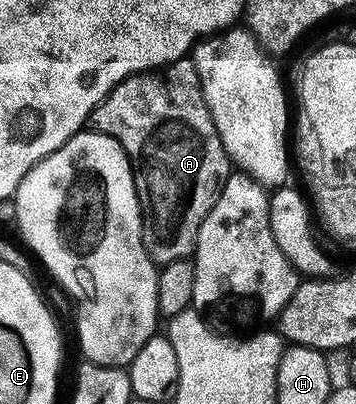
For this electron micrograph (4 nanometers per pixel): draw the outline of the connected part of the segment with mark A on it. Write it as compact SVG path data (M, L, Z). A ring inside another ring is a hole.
M184 59L162 71L139 73L129 78L91 112L89 125L94 132L117 139L127 152L135 172L139 202L143 204L143 238L152 261L164 267L188 260L199 244L199 232L205 219L209 219L221 191L233 175L232 159L221 143L221 135L205 103L203 84L194 60Z

